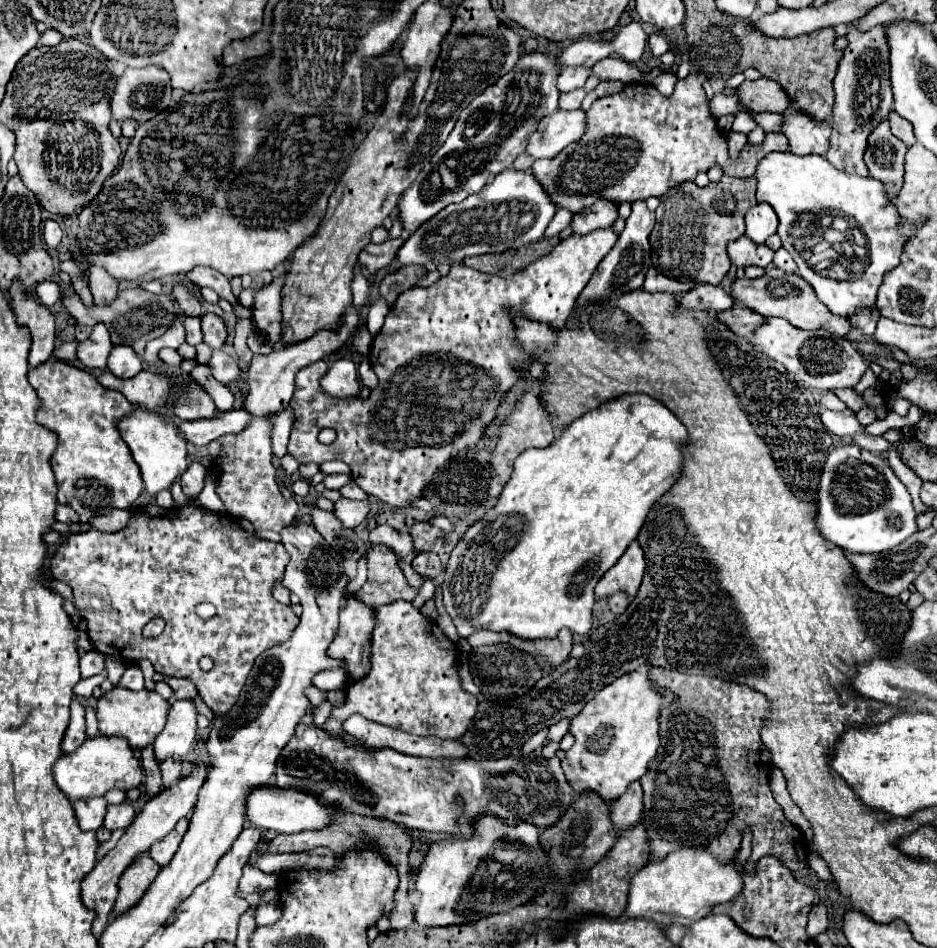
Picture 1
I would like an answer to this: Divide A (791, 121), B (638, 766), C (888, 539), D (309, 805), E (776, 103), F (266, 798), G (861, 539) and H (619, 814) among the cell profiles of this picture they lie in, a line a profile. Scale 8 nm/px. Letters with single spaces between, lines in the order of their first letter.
A
B
C G
D F
E
H

